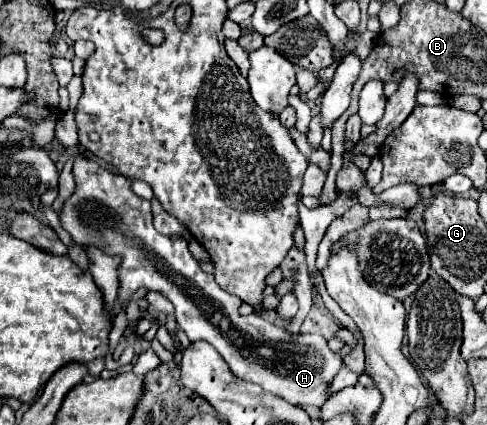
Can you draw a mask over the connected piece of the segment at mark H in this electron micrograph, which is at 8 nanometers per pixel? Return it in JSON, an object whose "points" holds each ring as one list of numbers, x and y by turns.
{"points":[[77,155,73,161,73,177,75,177,77,191,63,205,63,211,59,215,61,225,77,245,83,245,83,247,95,245,95,247,103,249,105,253,121,257,121,265,119,265,119,301,121,303,127,301,139,287,147,287,147,289,155,289,155,291,163,293,173,303,177,325,185,331,185,335,191,341,211,343,217,349,217,353,227,361,227,365,231,367,235,377,257,383,263,391,273,393,273,395,289,401,291,405,297,405,297,407,311,405,311,407,319,407,319,409,323,407,323,403,331,395,331,389,329,389,331,381,343,367,341,357,329,349,327,339,323,335,289,333,285,327,273,325,255,313,243,317,239,313,239,305,241,305,239,299,227,295,227,291,217,287,213,275,207,275,201,271,199,263,195,261,195,257,191,255,191,251,187,247,187,241,181,237,175,239,175,237,161,235,153,227,151,203,137,197,131,191,131,187,129,187,131,181,127,177,105,169,97,161,91,161,83,155]]}

